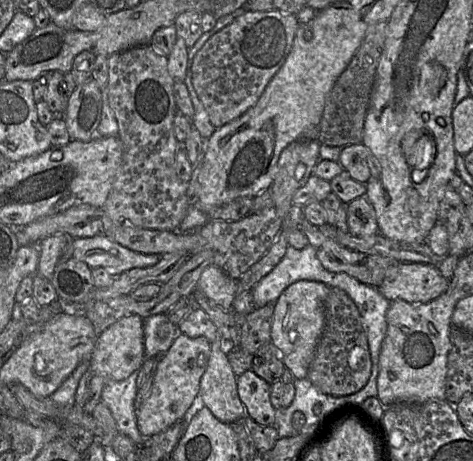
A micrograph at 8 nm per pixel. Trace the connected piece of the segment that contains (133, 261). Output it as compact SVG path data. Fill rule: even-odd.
M102 235L70 239L74 248L73 258L86 263L91 269L104 268L113 276L133 268L153 266L160 258L155 254L134 252Z

